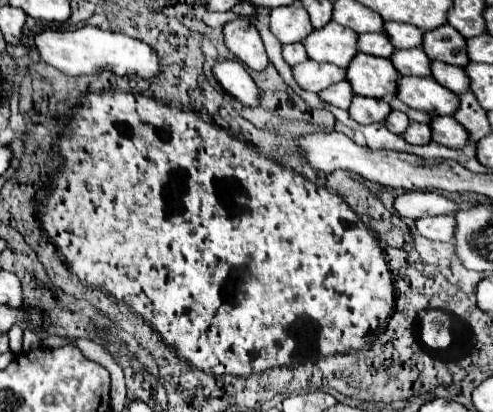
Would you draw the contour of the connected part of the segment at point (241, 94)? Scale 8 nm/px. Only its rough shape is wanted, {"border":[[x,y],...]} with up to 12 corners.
{"border":[[236,60],[214,66],[218,84],[242,106],[260,104],[260,88]]}

